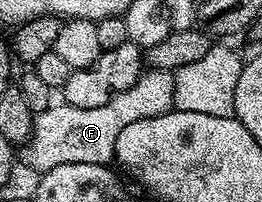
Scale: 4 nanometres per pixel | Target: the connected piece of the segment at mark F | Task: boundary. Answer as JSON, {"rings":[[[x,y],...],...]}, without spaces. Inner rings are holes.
{"rings":[[[150,68],[140,75],[138,81],[130,86],[125,93],[117,94],[105,105],[98,109],[78,109],[76,106],[69,106],[64,103],[53,103],[47,110],[38,112],[35,115],[29,144],[24,146],[26,165],[42,173],[49,168],[56,168],[63,164],[101,164],[108,166],[115,159],[117,137],[121,135],[122,129],[133,125],[136,121],[149,120],[150,117],[164,115],[172,110],[174,106],[173,85],[175,84],[174,74],[170,71]]]}

